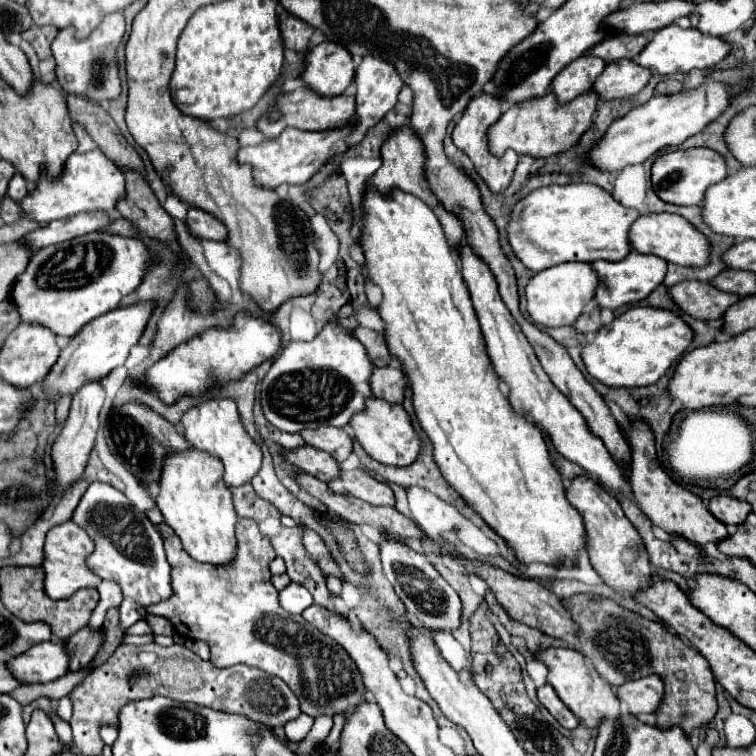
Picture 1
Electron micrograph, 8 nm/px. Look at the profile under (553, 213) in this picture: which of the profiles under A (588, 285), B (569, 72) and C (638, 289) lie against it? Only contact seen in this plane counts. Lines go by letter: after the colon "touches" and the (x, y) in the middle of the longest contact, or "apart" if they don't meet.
A: touches (562, 263)
B: apart
C: touches (610, 260)

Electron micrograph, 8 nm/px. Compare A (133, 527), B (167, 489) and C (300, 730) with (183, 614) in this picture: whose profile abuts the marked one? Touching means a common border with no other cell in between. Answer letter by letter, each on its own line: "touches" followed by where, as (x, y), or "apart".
A: touches (170, 568)
B: touches (199, 560)
C: touches (308, 714)

